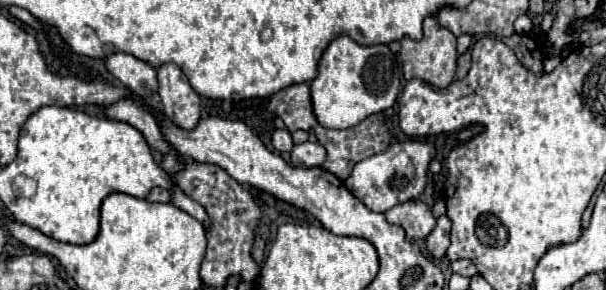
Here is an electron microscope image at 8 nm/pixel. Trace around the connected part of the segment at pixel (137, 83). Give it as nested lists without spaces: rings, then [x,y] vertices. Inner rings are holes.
[[[115,52],[105,58],[107,72],[123,86],[127,86],[137,96],[147,96],[157,92],[155,68],[131,54]]]

